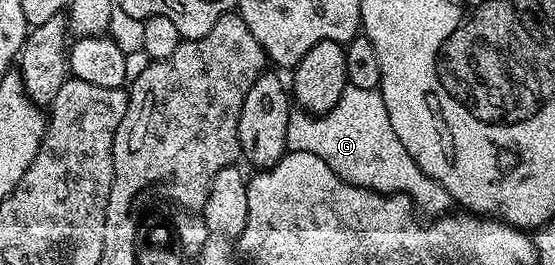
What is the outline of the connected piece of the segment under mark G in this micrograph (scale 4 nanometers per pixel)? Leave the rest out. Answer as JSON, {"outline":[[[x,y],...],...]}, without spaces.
{"outline":[[[347,85],[338,104],[325,114],[314,115],[306,110],[293,109],[288,116],[286,146],[289,151],[310,152],[326,160],[330,169],[345,182],[381,194],[407,196],[421,211],[429,210],[432,216],[439,215],[439,210],[449,205],[450,199],[443,186],[425,176],[410,152],[402,148],[402,140],[398,140],[390,125],[390,116],[386,116],[386,104],[379,89]]]}

